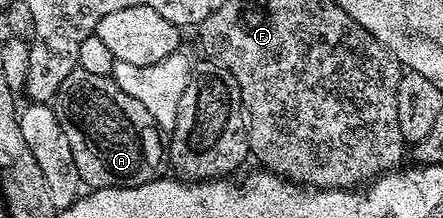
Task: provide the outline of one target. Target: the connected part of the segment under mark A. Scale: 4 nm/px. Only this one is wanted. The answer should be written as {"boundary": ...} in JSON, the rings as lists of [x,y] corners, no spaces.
{"boundary":[[[79,68],[75,69],[67,76],[63,84],[59,85],[59,90],[52,98],[51,105],[55,116],[59,116],[59,124],[67,136],[67,141],[71,144],[71,156],[75,156],[75,168],[79,168],[79,176],[86,187],[111,188],[112,186],[142,186],[143,184],[154,182],[155,179],[162,177],[163,170],[161,170],[161,165],[164,167],[167,162],[167,146],[163,141],[162,131],[157,129],[151,112],[147,112],[147,108],[143,108],[143,104],[139,104],[139,100],[135,100],[135,96],[127,96],[127,92],[123,92],[123,88],[119,88],[119,84],[115,84],[112,77],[95,76],[91,72],[83,72]]]}

